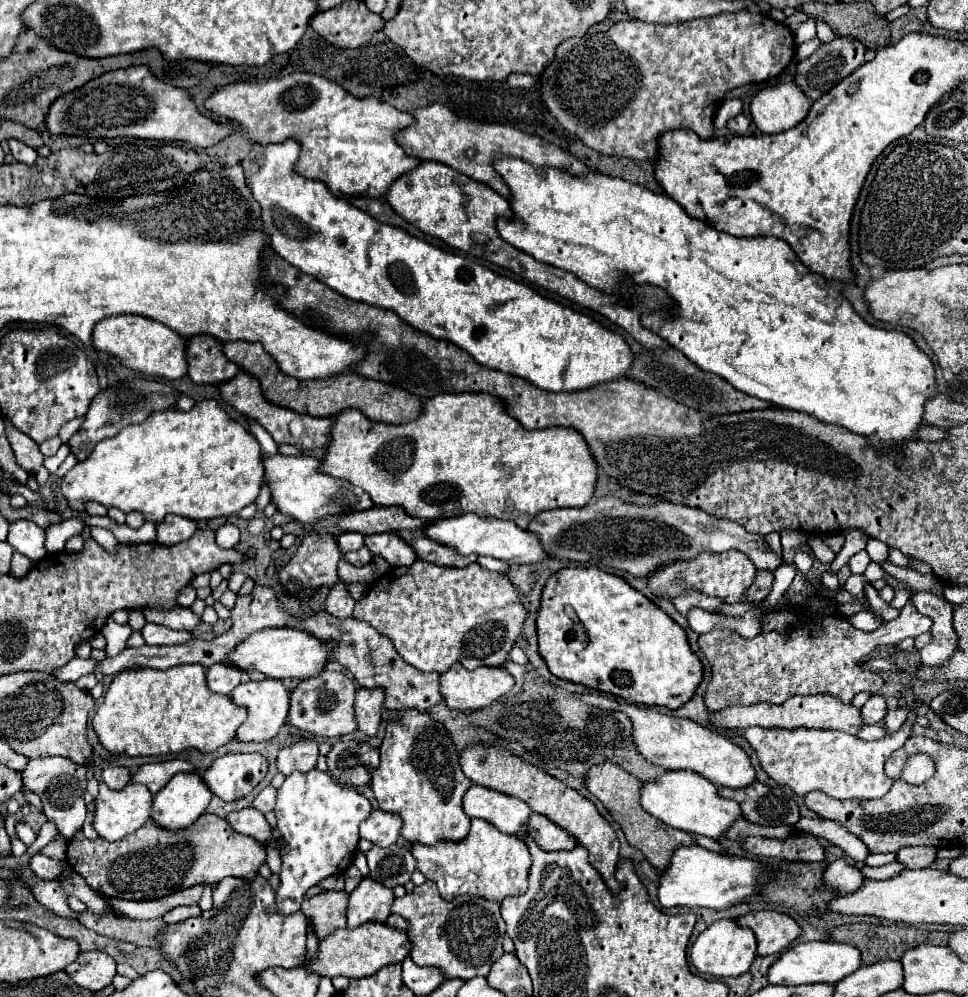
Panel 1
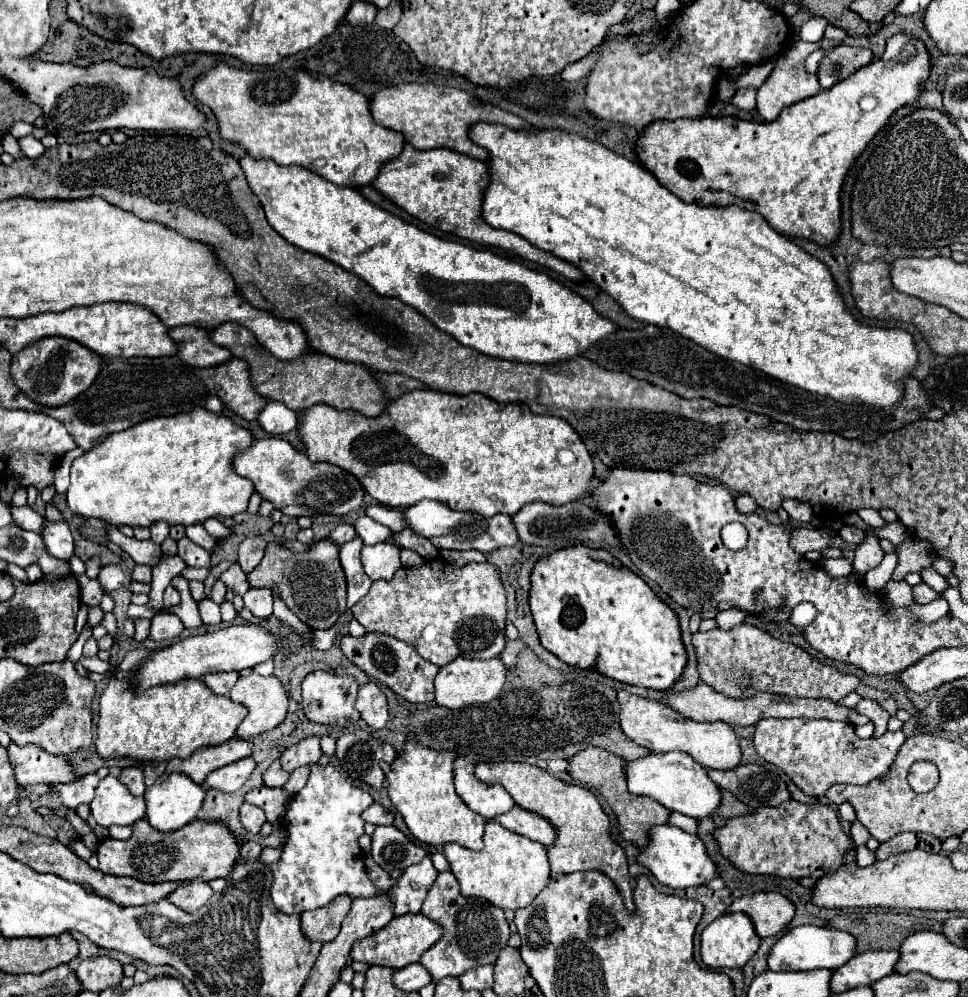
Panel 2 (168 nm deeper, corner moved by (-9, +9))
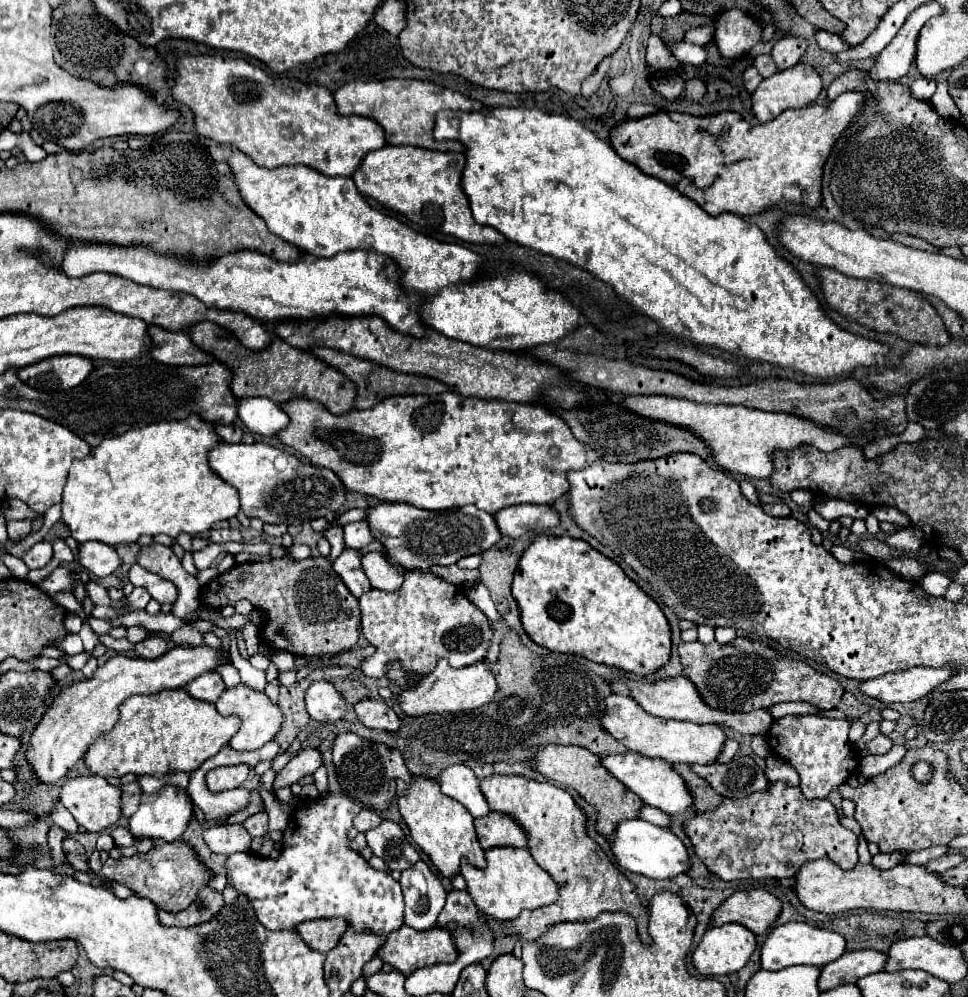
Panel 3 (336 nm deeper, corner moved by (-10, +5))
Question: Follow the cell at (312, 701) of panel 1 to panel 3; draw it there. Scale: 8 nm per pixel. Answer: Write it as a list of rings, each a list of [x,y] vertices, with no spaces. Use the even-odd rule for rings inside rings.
[[[313,682],[305,692],[305,706],[317,722],[337,722],[345,714],[345,698],[335,690],[331,682]]]

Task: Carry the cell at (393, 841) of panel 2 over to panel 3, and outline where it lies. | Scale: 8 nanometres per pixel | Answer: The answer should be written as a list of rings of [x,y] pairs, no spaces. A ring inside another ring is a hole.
[[[383,820],[383,824],[369,830],[365,838],[373,854],[383,858],[391,870],[403,872],[419,860],[417,850],[409,844],[407,836],[393,820]]]

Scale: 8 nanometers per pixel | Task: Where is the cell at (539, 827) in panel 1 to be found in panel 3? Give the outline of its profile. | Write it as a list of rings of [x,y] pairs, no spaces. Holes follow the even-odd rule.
[[[489,812],[487,816],[475,818],[475,830],[483,850],[497,846],[523,848],[527,842],[525,832],[519,828],[519,824],[513,818],[499,812]]]

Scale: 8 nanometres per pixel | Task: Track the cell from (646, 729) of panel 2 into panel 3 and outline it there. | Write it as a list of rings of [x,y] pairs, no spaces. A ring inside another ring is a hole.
[[[611,694],[605,698],[601,726],[605,732],[611,732],[613,738],[623,742],[627,750],[643,754],[647,758],[663,758],[667,762],[711,764],[719,756],[725,742],[725,734],[717,724],[695,724],[689,720],[655,718],[647,714],[631,696],[623,694]]]

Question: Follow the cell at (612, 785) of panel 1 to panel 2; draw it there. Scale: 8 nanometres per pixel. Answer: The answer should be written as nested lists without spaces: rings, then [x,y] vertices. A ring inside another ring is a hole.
[[[588,746],[584,748],[582,752],[578,752],[578,756],[574,756],[570,760],[570,770],[574,780],[590,786],[590,788],[596,788],[610,804],[610,808],[614,810],[616,818],[618,818],[618,828],[620,828],[620,834],[624,840],[632,842],[634,846],[638,848],[644,848],[648,842],[650,842],[650,828],[654,826],[660,826],[660,824],[668,824],[668,818],[670,818],[670,810],[664,808],[662,804],[658,804],[656,800],[648,798],[648,796],[634,796],[630,790],[628,790],[628,784],[626,784],[626,760],[622,760],[620,756],[608,752],[608,750],[602,750],[602,748],[596,748],[596,746]]]

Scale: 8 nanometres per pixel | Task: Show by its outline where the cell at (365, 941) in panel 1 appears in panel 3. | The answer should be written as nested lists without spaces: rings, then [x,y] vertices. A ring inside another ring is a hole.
[[[403,926],[403,928],[391,932],[391,936],[387,938],[387,944],[383,944],[383,948],[379,948],[377,956],[383,962],[391,964],[395,970],[399,970],[403,976],[409,976],[423,966],[431,966],[431,964],[439,964],[439,962],[451,964],[457,960],[459,952],[457,952],[457,946],[451,938],[451,932],[447,932],[443,928],[431,928],[431,930],[415,932],[413,928]]]

